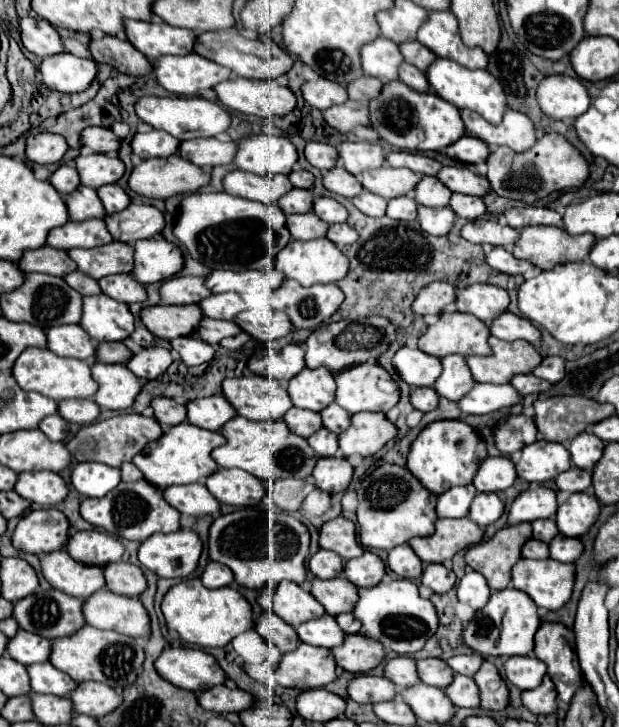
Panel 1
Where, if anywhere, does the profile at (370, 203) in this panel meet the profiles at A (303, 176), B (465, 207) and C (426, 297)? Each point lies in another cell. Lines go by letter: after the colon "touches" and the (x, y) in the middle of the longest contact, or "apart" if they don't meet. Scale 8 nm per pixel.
A: apart
B: apart
C: apart

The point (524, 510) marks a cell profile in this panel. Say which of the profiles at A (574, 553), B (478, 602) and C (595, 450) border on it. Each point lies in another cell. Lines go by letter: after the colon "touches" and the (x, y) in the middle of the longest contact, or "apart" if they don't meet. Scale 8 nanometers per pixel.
A: apart
B: apart
C: apart

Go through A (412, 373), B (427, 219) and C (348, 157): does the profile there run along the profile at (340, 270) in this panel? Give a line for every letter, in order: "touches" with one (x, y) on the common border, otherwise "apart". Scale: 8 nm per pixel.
A: apart
B: apart
C: apart

